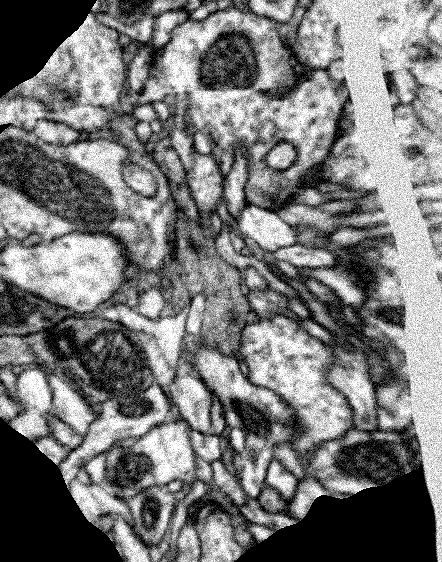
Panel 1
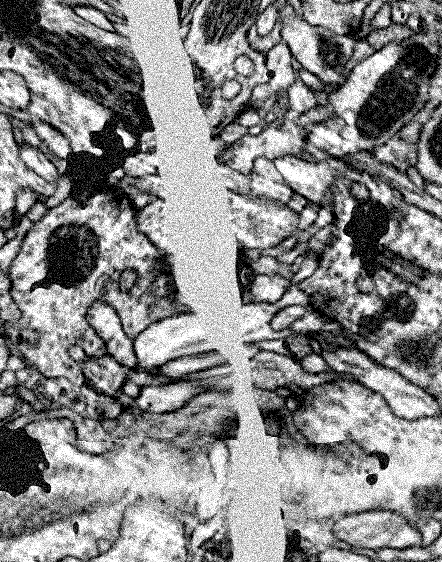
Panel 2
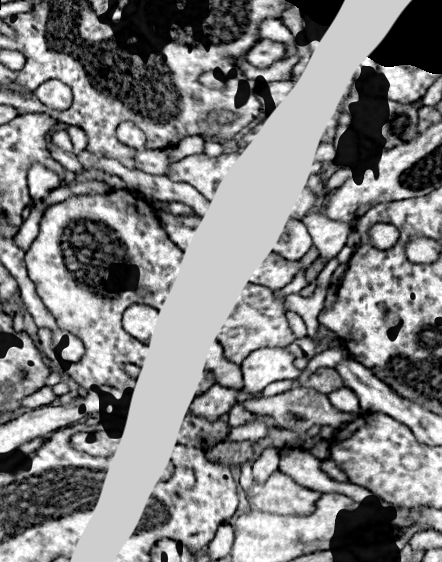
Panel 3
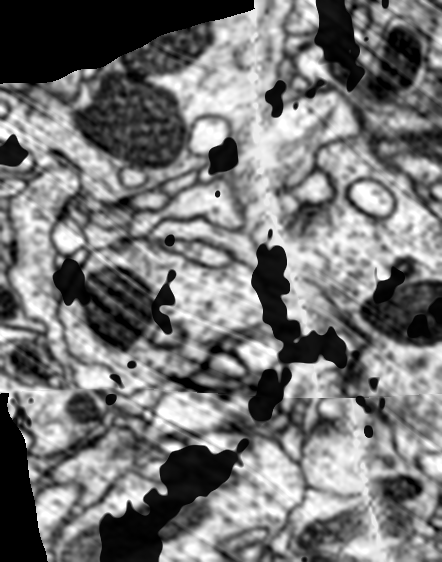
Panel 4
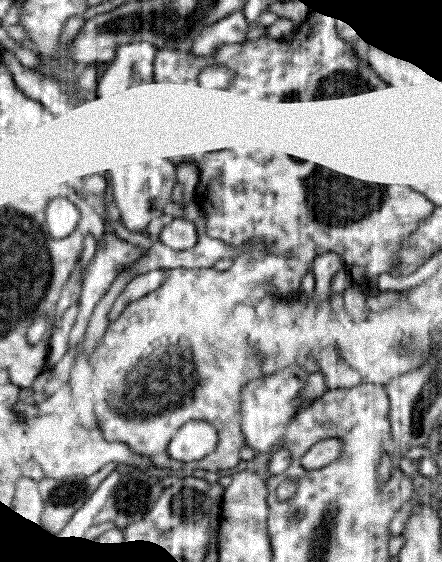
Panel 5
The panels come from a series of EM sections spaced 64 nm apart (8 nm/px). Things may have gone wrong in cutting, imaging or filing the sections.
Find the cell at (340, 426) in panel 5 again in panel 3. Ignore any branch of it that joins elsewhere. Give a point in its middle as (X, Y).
(16, 521)

